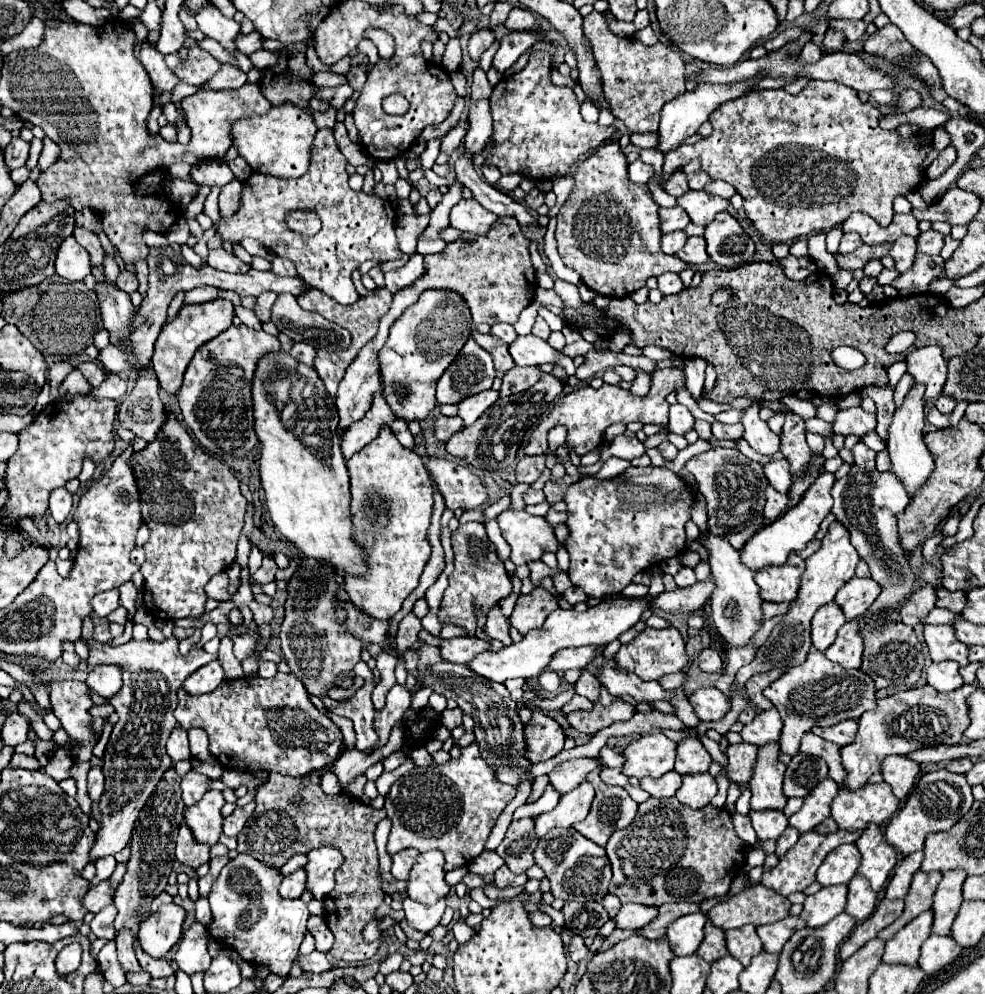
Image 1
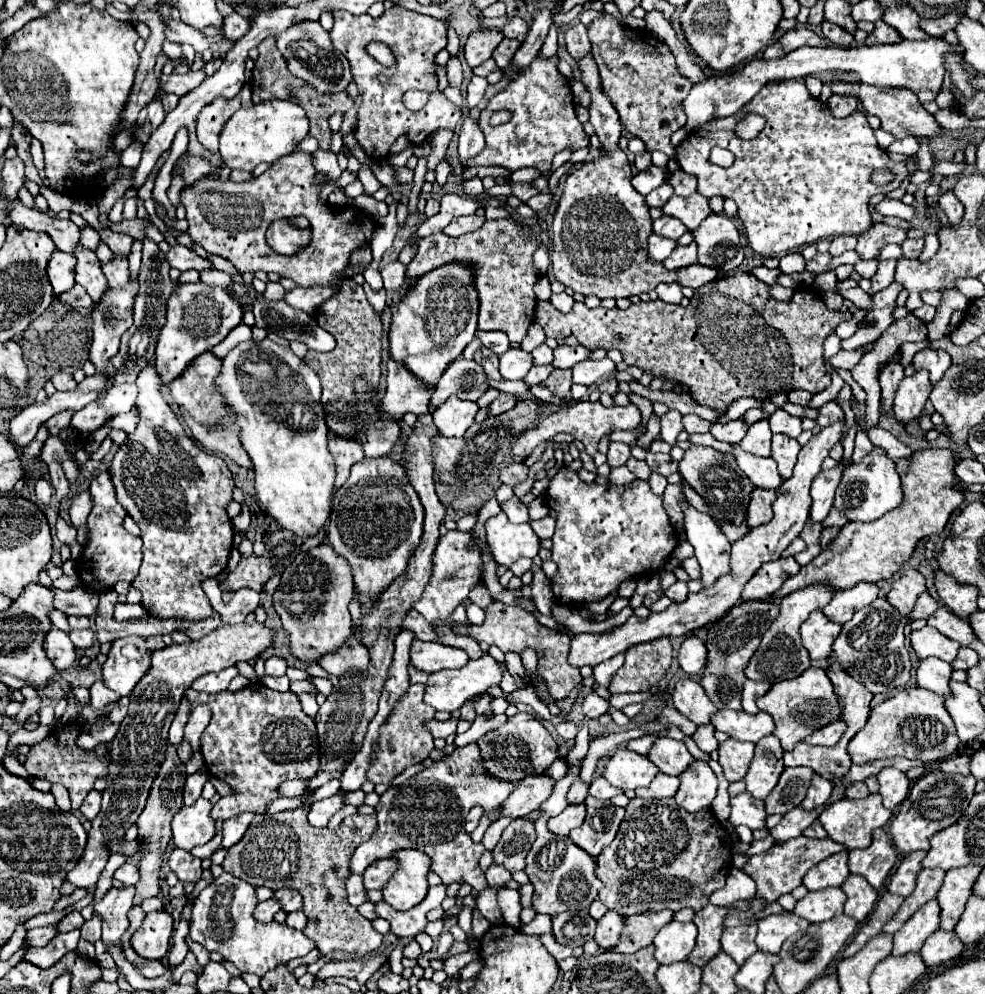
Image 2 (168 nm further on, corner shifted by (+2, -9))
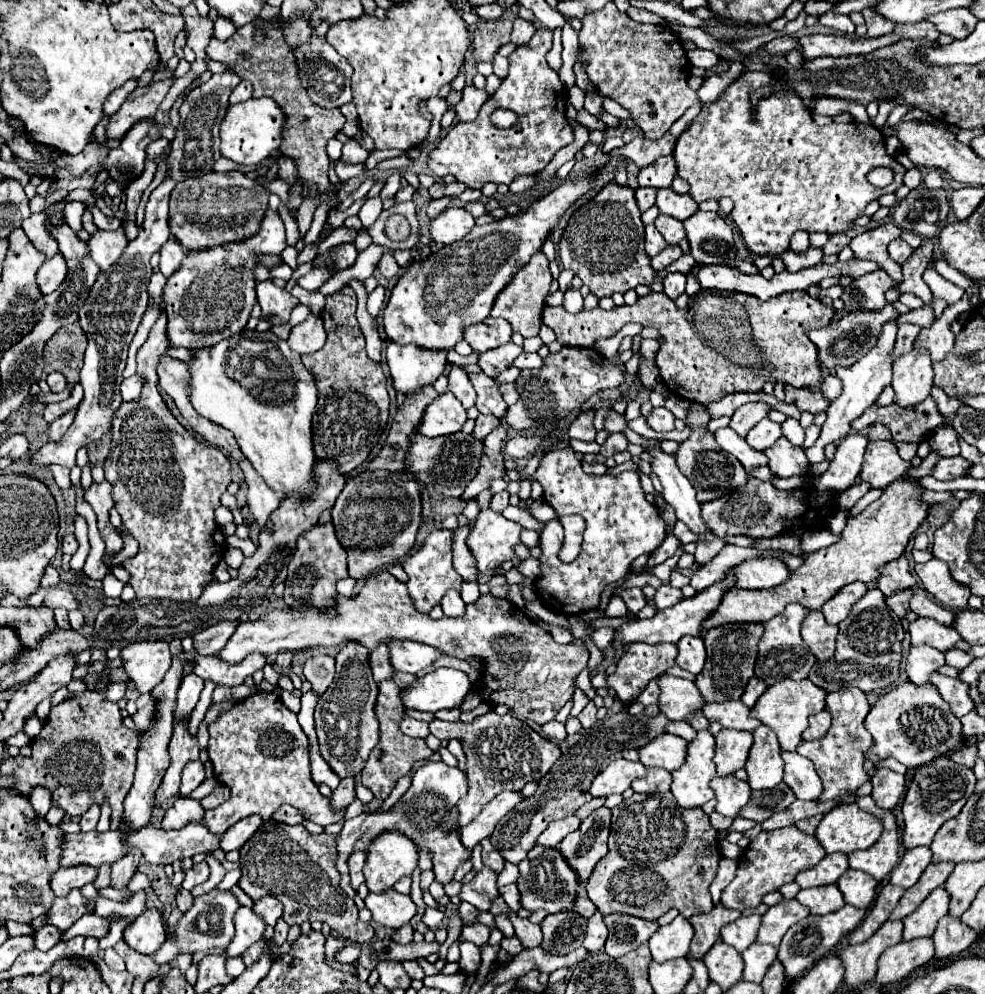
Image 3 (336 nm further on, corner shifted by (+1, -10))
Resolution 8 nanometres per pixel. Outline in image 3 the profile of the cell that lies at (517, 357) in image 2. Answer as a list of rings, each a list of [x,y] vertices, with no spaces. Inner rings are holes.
[[[513,342],[499,346],[497,350],[487,350],[485,354],[481,354],[479,358],[479,366],[483,368],[483,372],[491,378],[497,378],[501,372],[505,372],[507,368],[513,366],[515,358],[523,352],[521,346],[515,346]]]

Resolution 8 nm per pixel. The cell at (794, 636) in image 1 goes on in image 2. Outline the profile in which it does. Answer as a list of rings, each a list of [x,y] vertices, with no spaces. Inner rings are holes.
[[[810,585],[810,587],[804,587],[796,593],[786,595],[780,601],[778,619],[764,633],[764,639],[762,639],[758,651],[754,653],[754,657],[750,659],[750,663],[746,667],[746,677],[756,679],[756,681],[768,681],[768,683],[774,685],[774,683],[802,675],[810,667],[810,657],[808,657],[808,651],[802,645],[798,629],[814,609],[822,609],[824,605],[830,603],[832,597],[834,597],[834,591],[828,589],[826,585]]]

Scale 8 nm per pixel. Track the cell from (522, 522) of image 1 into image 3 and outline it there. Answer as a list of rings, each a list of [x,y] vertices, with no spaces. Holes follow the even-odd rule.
[[[491,508],[479,512],[477,522],[467,536],[467,546],[471,548],[481,574],[493,576],[499,564],[513,560],[515,546],[521,544],[521,530],[521,524],[507,520]]]

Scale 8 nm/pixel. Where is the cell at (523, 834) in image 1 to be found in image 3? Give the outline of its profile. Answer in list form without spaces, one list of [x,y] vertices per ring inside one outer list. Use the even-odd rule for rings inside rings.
[[[613,714],[605,716],[601,722],[597,722],[593,728],[583,730],[579,734],[579,742],[571,746],[567,752],[561,754],[561,758],[553,764],[549,774],[545,774],[539,782],[537,792],[521,802],[517,810],[509,812],[501,822],[497,824],[495,832],[491,834],[491,844],[501,852],[501,856],[511,862],[519,864],[521,858],[535,846],[539,834],[553,822],[555,818],[565,818],[569,814],[575,814],[577,808],[581,808],[585,802],[591,800],[589,788],[593,778],[607,766],[609,756],[621,752],[623,748],[641,748],[659,734],[663,734],[663,726],[667,724],[667,718],[663,714],[649,718],[645,714],[631,716],[631,714]]]

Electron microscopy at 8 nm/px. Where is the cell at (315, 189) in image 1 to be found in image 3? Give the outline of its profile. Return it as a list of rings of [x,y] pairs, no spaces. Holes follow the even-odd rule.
[[[211,172],[199,178],[187,178],[171,192],[169,226],[171,234],[185,250],[205,250],[229,242],[243,242],[261,228],[261,218],[271,192],[241,172]]]

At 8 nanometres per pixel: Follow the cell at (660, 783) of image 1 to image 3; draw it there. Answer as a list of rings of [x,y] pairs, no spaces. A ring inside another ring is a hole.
[[[647,768],[647,774],[631,784],[635,792],[641,794],[665,794],[671,790],[671,772],[661,768]]]

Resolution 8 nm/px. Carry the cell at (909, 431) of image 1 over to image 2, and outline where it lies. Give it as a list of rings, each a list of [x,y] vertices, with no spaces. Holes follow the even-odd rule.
[[[924,369],[916,371],[910,377],[904,377],[894,397],[894,413],[896,413],[898,423],[904,425],[912,419],[918,419],[922,415],[924,403],[930,397],[930,391],[932,391],[932,383]]]

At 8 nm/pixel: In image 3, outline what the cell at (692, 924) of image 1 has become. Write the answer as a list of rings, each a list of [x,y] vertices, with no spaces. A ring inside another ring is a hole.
[[[677,916],[671,924],[661,926],[651,938],[649,948],[655,962],[667,962],[673,958],[687,956],[693,938],[693,926],[687,918]]]

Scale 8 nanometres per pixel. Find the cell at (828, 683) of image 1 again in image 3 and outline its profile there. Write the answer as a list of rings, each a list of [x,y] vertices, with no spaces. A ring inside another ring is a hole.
[[[809,678],[799,680],[799,682],[783,680],[783,682],[769,686],[763,692],[763,696],[757,700],[755,708],[751,710],[751,714],[753,714],[753,718],[761,718],[761,722],[777,734],[777,740],[783,750],[793,752],[797,748],[797,744],[801,742],[801,734],[809,726],[809,714],[817,714],[827,708],[825,698],[827,698],[827,692],[819,686],[815,686]]]

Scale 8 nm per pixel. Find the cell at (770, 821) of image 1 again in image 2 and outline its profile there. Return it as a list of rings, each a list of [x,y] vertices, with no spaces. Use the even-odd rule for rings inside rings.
[[[740,793],[730,797],[730,819],[732,825],[748,825],[750,829],[766,827],[764,803],[756,801],[750,793]]]

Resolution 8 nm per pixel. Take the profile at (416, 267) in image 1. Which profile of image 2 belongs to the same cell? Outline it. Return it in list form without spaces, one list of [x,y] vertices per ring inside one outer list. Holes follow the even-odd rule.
[[[392,261],[392,263],[382,265],[380,275],[382,275],[382,279],[384,279],[386,291],[394,291],[394,289],[402,287],[404,277],[406,277],[404,273],[406,273],[406,267],[404,267],[400,261]]]

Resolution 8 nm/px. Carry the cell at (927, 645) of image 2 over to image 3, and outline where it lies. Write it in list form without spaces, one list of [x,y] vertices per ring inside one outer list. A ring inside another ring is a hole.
[[[919,618],[919,620],[911,622],[909,632],[911,632],[911,644],[913,646],[925,644],[925,646],[937,648],[939,652],[951,650],[961,640],[957,630],[941,626],[929,618]]]

